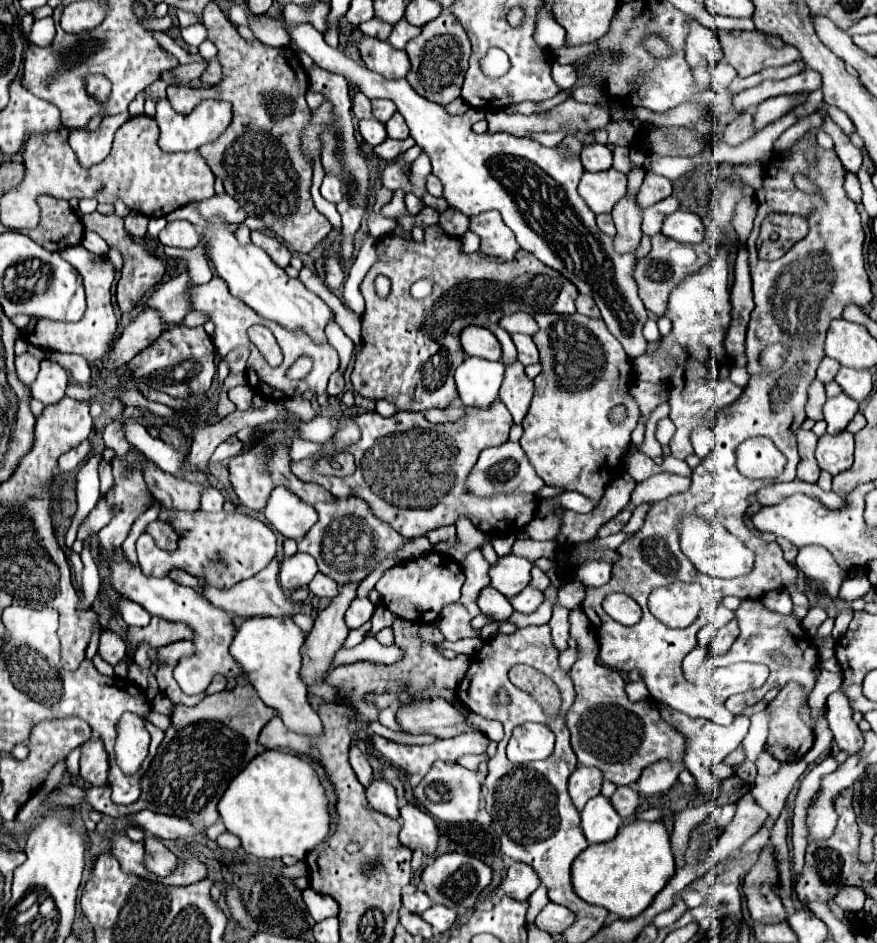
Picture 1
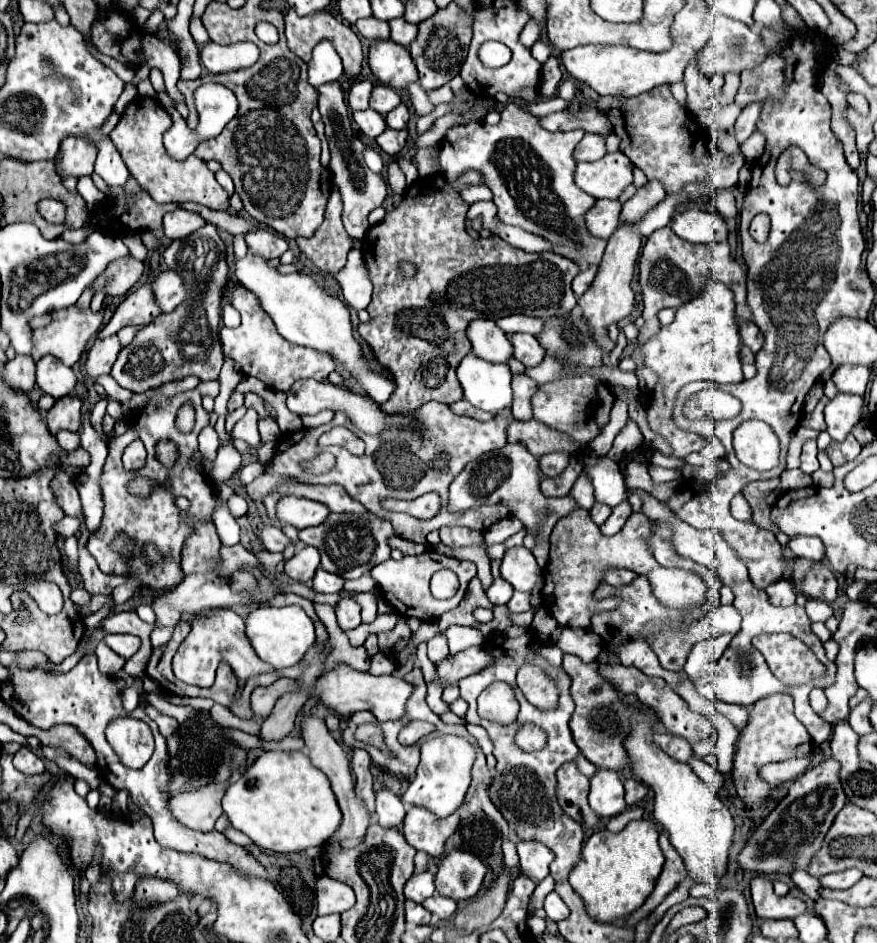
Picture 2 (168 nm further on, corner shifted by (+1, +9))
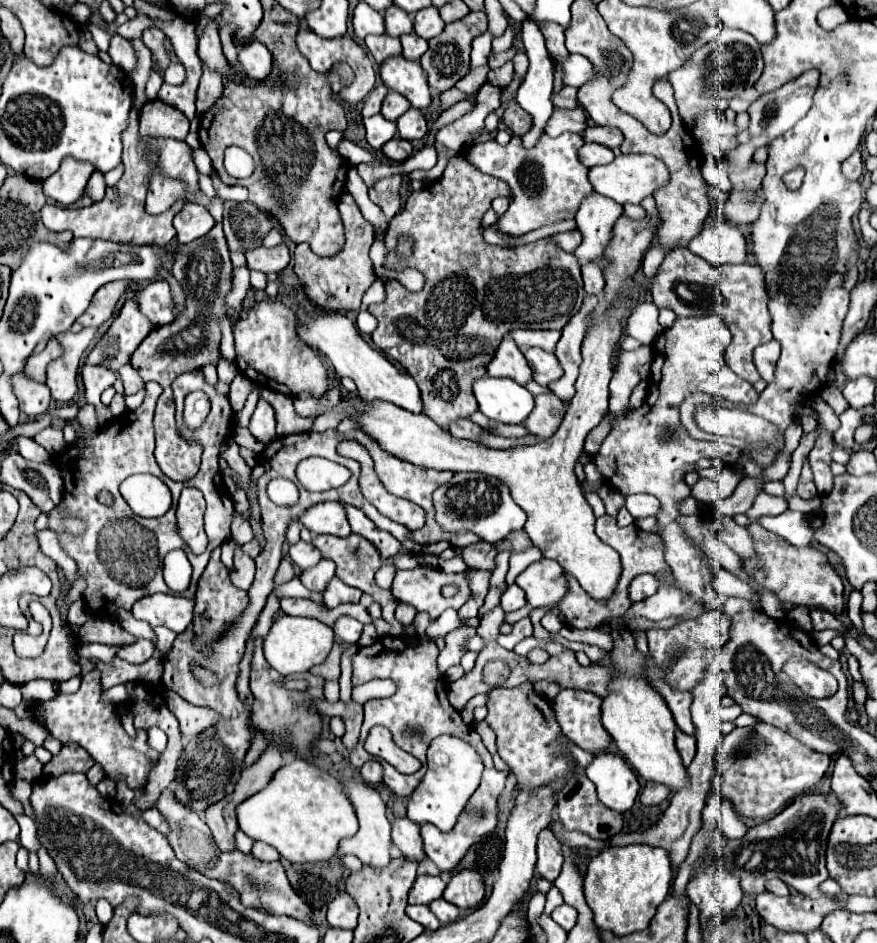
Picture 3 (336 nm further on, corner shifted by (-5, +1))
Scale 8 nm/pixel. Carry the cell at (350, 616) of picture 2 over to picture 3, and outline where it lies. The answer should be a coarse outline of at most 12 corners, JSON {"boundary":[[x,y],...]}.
{"boundary":[[340,616],[334,632],[350,644],[362,636],[364,624],[352,616]]}

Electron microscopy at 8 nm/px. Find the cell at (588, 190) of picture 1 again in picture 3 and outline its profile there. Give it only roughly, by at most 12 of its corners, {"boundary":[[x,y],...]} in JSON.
{"boundary":[[616,156],[588,170],[598,194],[640,204],[668,182],[654,156]]}

